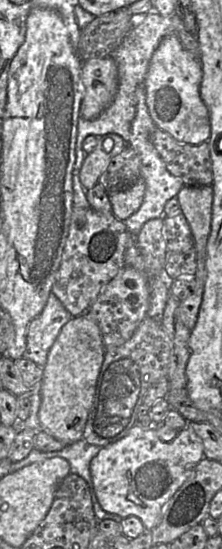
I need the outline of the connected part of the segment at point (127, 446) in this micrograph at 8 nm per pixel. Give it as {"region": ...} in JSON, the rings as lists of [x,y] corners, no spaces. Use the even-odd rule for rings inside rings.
{"region":[[[135,424],[126,436],[102,447],[90,462],[90,474],[98,503],[105,512],[123,519],[129,516],[138,517],[145,532],[151,532],[159,524],[169,500],[203,458],[203,443],[190,426],[181,430],[173,440],[163,442],[154,430]]]}

